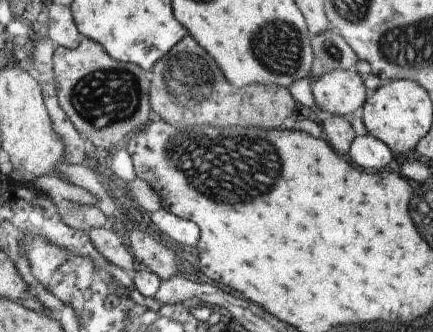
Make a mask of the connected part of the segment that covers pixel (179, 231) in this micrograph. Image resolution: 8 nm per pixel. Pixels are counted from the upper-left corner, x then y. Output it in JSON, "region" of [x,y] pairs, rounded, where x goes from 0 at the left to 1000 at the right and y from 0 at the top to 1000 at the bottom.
{"region":[[[383,623],[349,648],[344,660],[353,663],[365,684],[390,714],[404,720],[425,738],[457,744],[467,720],[467,690],[450,666],[436,666],[395,642]]]}

